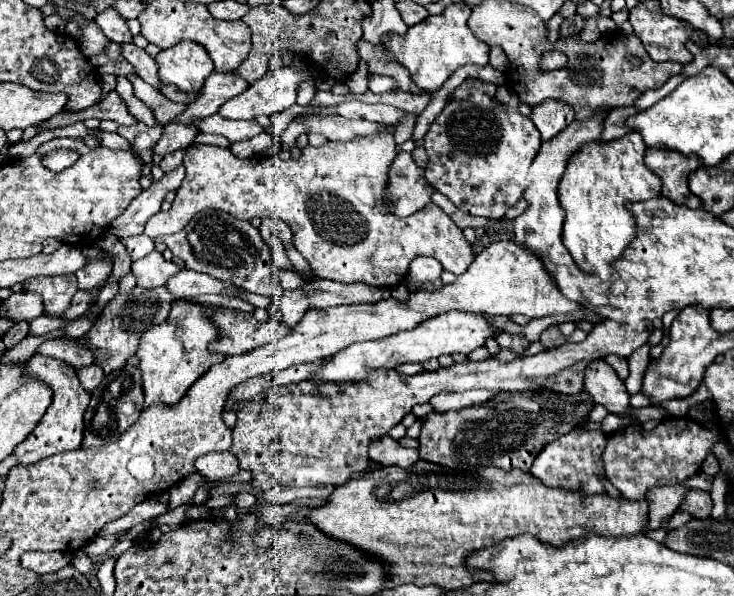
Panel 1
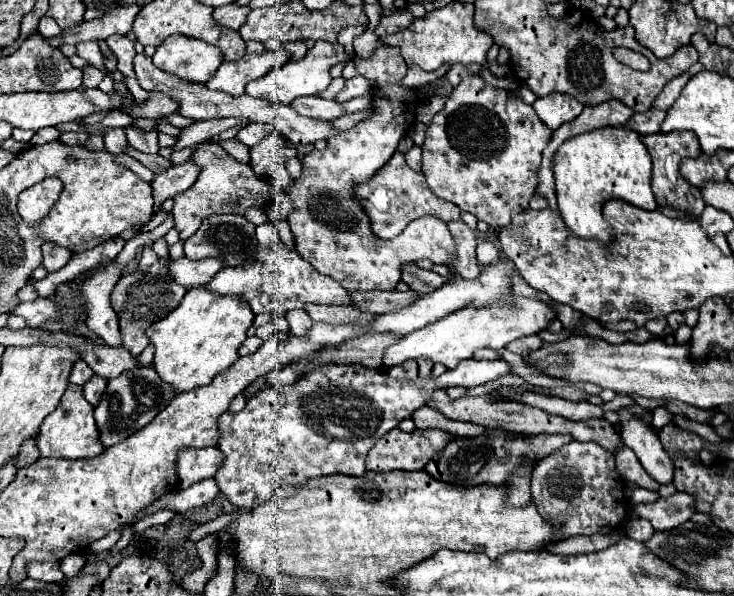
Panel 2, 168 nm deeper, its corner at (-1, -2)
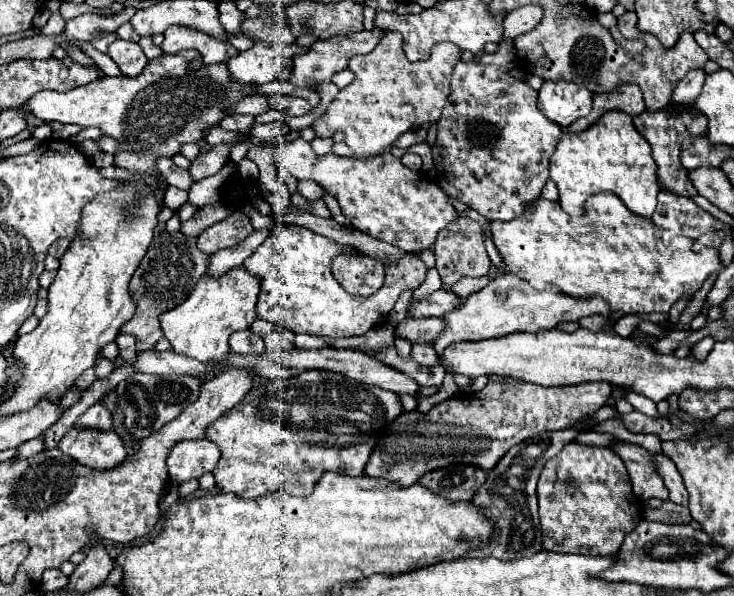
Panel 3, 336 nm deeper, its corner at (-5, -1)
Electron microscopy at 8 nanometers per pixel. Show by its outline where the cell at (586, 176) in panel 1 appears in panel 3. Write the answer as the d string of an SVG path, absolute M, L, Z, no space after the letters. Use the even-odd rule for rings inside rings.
M608 111L596 125L582 133L564 133L554 153L550 155L550 179L560 191L560 207L568 215L584 215L584 203L602 191L618 195L636 215L652 217L656 209L656 195L660 191L656 177L656 163L650 145L636 131L632 117L622 111Z

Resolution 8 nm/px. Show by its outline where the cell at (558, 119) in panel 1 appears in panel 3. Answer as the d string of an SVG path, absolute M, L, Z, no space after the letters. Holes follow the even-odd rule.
M544 81L538 93L538 109L560 127L568 127L592 109L592 93L568 81Z

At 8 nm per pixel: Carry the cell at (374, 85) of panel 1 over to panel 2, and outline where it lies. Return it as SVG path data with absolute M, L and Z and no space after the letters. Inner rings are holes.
M414 65L408 68L406 76L402 79L402 85L409 88L418 88L421 85L432 83L435 80L443 77L450 67L443 65L438 70L429 73L422 70L419 66Z

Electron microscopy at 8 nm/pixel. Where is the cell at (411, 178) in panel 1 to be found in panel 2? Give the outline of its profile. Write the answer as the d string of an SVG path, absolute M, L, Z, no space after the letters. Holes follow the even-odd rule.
M394 152L394 156L370 180L356 186L354 194L356 194L358 202L362 204L364 212L368 214L368 218L370 218L372 232L382 240L398 236L412 220L416 220L420 216L426 216L426 214L438 216L446 224L460 218L458 206L434 196L430 192L426 180L424 180L424 174L416 172L416 170L410 170L408 164L404 162L402 152Z

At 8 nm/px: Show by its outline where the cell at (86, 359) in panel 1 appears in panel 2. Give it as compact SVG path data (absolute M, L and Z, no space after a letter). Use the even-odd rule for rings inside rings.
M78 360L78 362L74 364L74 368L72 368L70 382L82 386L82 384L86 384L86 382L92 378L92 374L94 374L94 372L90 370L90 366L88 366L84 360Z

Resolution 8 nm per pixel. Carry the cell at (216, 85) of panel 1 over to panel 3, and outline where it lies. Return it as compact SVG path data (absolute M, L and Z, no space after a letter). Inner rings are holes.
M254 43L252 49L238 53L234 59L228 61L228 73L232 77L232 81L236 83L270 83L274 79L288 79L290 75L290 67L292 67L292 57L294 53L302 53L304 49L300 49L298 45L274 45L274 43Z

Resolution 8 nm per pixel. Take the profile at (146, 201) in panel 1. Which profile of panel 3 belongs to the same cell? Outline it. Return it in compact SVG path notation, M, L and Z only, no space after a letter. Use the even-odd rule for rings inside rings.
M234 143L216 145L212 151L202 153L198 159L194 159L192 165L190 165L190 169L188 169L190 177L192 177L194 181L200 181L200 179L204 179L204 177L216 175L216 173L224 167L224 163L228 161L228 153L230 153L230 147L232 147L232 145L234 145Z

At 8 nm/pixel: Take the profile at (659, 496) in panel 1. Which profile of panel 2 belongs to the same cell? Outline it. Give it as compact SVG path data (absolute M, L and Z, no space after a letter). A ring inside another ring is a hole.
M624 446L620 452L616 452L616 468L626 482L638 484L638 486L648 488L652 492L658 490L658 484L654 484L654 480L646 474L646 470L642 470L636 454L630 448Z

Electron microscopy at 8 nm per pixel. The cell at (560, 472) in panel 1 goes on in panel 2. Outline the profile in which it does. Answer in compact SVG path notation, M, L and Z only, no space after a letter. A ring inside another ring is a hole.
M574 440L542 458L532 472L532 500L540 516L554 528L552 542L578 534L610 534L624 522L630 508L624 490L626 482L616 472L614 456L594 442Z

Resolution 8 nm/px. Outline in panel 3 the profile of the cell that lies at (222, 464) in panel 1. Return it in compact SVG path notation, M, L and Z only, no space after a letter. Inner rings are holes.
M208 439L180 441L172 447L168 455L168 471L174 483L184 483L190 479L200 479L204 473L214 471L220 459L218 447Z

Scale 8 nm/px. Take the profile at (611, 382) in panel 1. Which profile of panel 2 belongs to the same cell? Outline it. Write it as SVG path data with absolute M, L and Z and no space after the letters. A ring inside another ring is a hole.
M620 408L618 414L622 418L620 436L624 444L638 456L648 476L654 478L658 484L672 484L674 464L668 452L662 448L662 442L658 440L658 436L644 422L640 422L634 414L630 414L626 408Z

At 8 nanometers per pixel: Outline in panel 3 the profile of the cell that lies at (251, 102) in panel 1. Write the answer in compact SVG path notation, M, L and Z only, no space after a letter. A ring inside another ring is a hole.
M374 27L372 31L360 31L360 33L352 33L352 35L336 35L334 39L328 39L328 41L316 41L306 53L302 55L296 55L294 57L294 65L292 65L292 73L290 73L290 83L294 87L306 87L306 89L312 89L320 83L330 83L332 81L332 75L346 69L348 67L348 61L354 57L354 55L360 55L360 53L370 53L378 41L384 37L384 31Z

